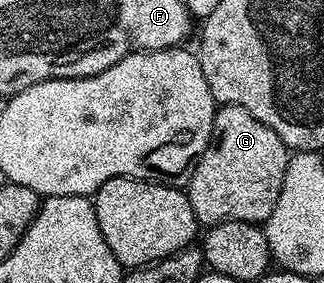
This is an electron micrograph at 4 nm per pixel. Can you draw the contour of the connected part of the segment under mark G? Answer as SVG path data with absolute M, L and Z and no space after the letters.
M239 105L218 106L213 116L213 138L187 180L187 194L198 224L206 228L227 221L264 224L279 201L290 154L279 133L263 125L259 117L251 117Z

